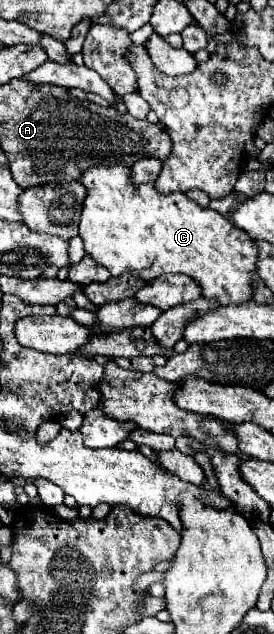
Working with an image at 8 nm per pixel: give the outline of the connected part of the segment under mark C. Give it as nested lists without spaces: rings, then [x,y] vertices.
[[[122,164],[88,168],[80,174],[80,184],[86,188],[86,198],[80,218],[80,238],[84,240],[86,254],[90,254],[100,266],[108,268],[112,276],[130,272],[150,282],[162,272],[186,274],[200,282],[202,296],[214,298],[220,304],[240,304],[252,298],[252,276],[256,274],[256,246],[248,236],[236,228],[226,216],[200,208],[186,194],[160,194],[154,184],[134,184],[130,180],[132,170]]]

